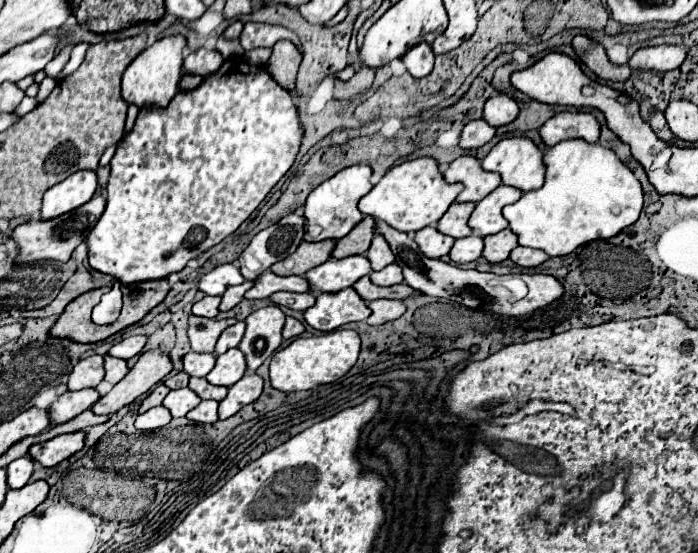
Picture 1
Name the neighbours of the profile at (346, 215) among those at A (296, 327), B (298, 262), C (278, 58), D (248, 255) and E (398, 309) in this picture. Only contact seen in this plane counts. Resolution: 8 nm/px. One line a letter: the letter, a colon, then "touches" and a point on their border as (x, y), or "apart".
A: apart
B: touches (318, 241)
C: apart
D: touches (303, 228)
E: apart

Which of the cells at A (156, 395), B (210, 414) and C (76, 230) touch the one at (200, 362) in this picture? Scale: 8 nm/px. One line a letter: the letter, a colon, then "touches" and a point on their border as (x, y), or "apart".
A: apart
B: apart
C: apart

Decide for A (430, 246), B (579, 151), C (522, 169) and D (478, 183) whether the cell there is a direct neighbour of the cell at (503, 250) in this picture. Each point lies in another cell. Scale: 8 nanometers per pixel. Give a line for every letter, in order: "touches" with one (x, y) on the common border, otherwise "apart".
A: apart
B: touches (514, 233)
C: apart
D: apart

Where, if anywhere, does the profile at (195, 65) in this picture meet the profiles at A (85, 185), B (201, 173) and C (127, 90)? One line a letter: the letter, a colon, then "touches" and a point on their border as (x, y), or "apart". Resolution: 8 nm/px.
A: apart
B: touches (215, 71)
C: touches (182, 63)

